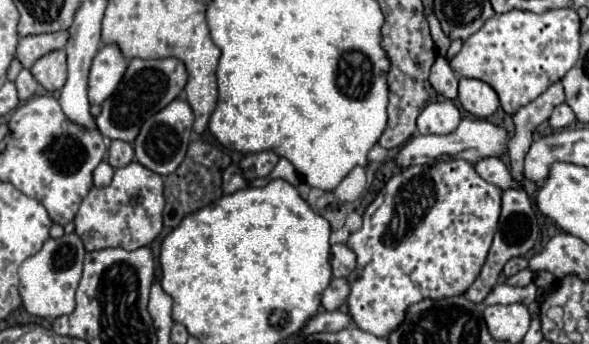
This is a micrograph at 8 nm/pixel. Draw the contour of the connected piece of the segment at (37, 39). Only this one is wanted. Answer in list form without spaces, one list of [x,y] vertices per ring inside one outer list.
[[[68,31],[22,37],[20,43],[18,43],[16,57],[22,61],[22,65],[26,69],[30,69],[34,65],[34,61],[40,59],[42,55],[46,55],[50,51],[56,51],[56,49],[64,49],[66,41],[68,41]]]

